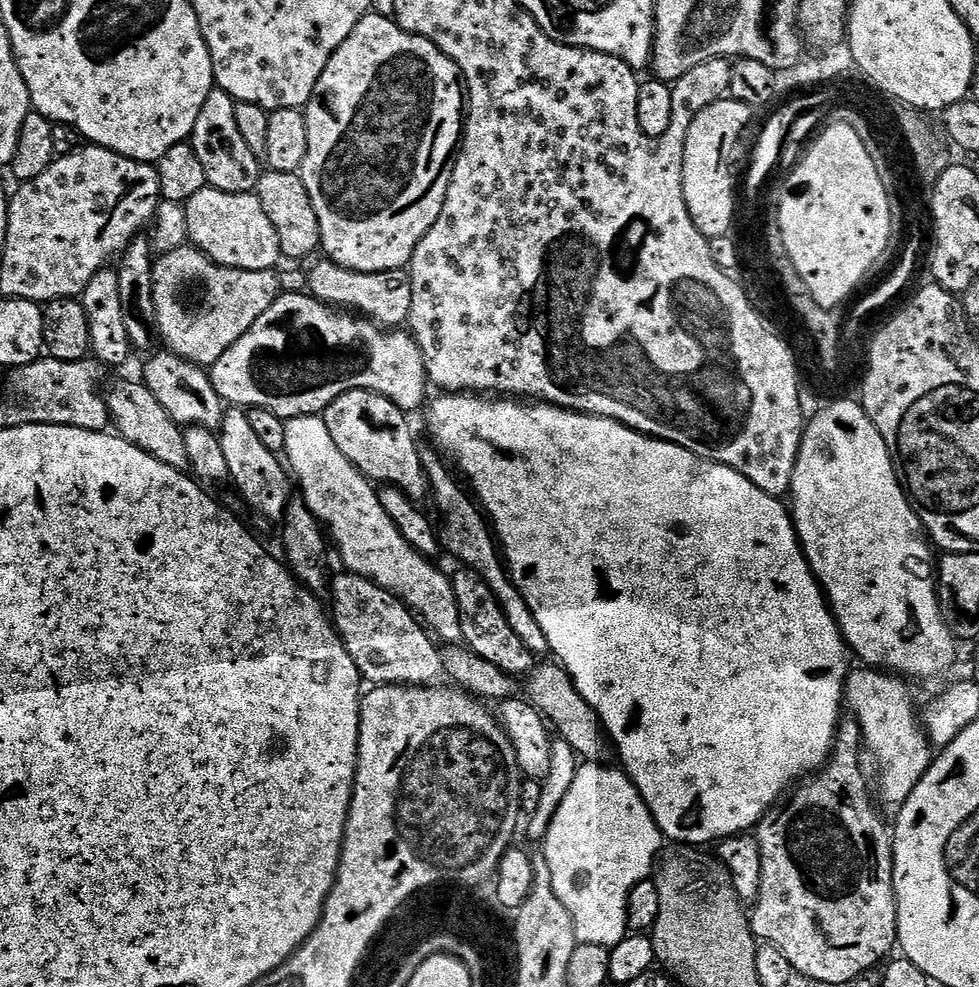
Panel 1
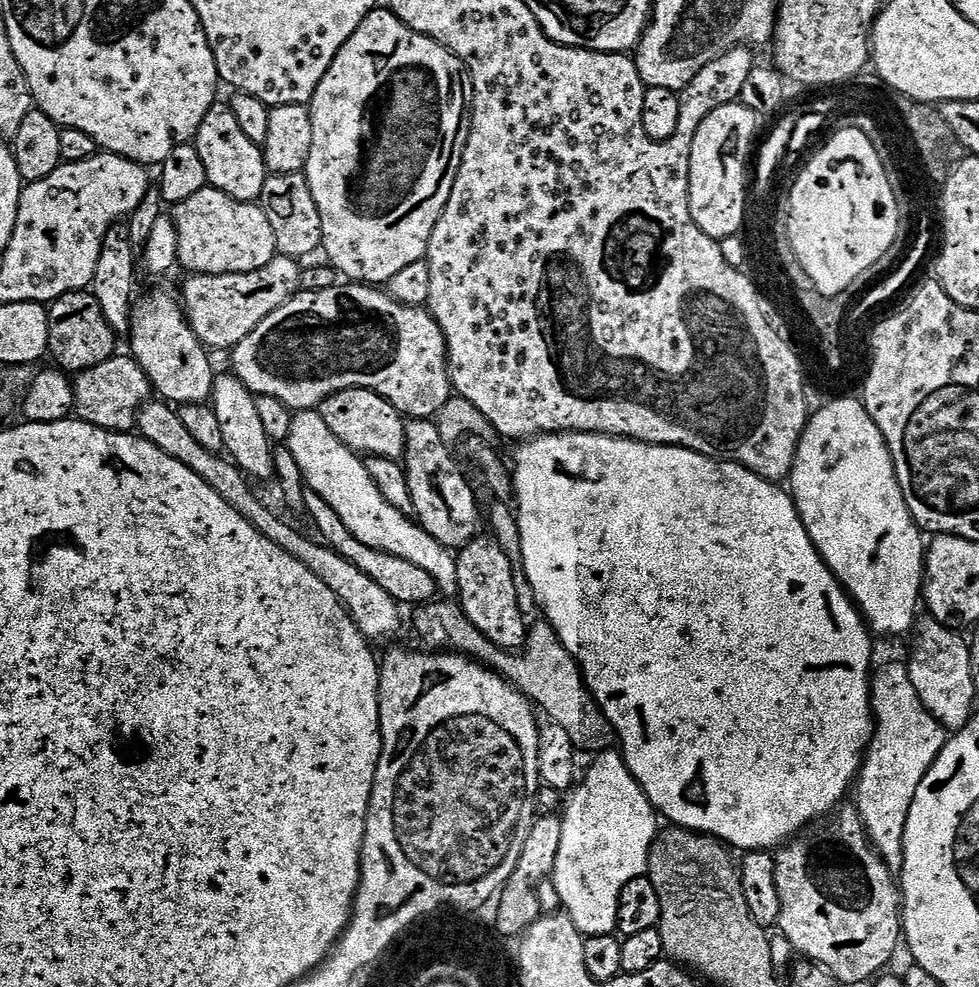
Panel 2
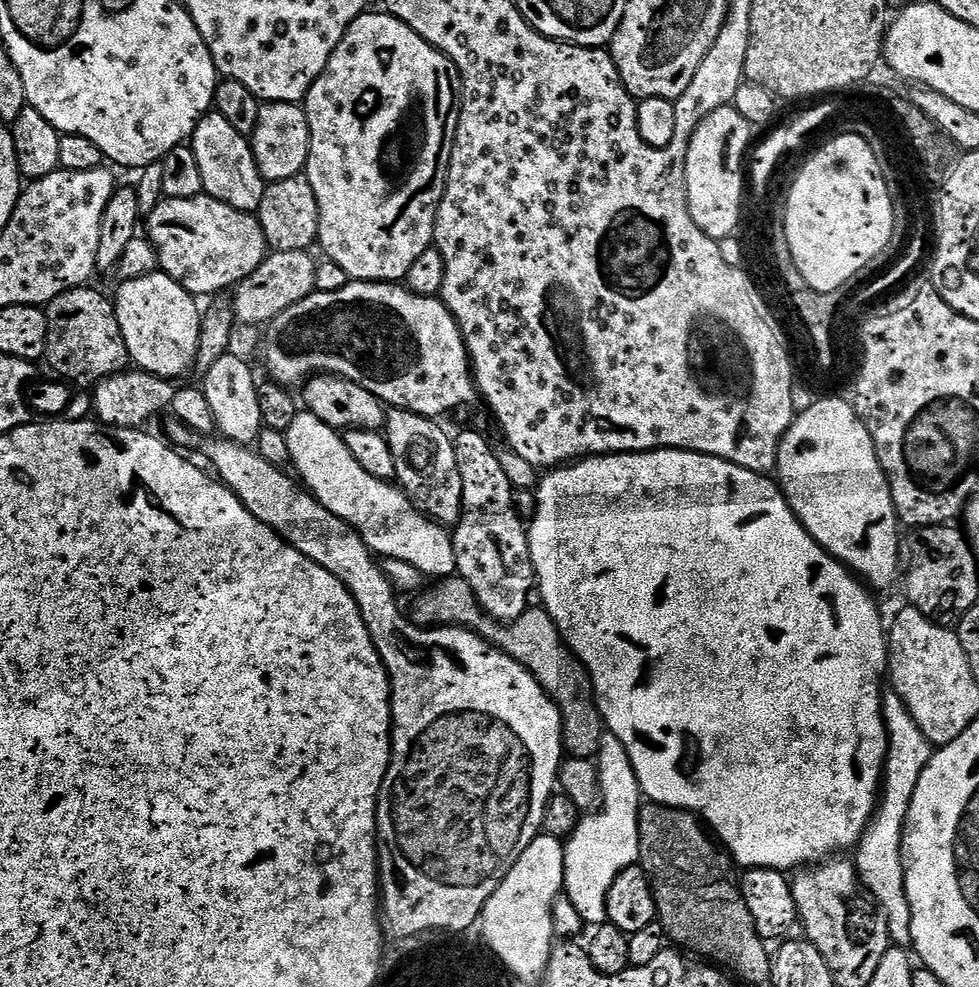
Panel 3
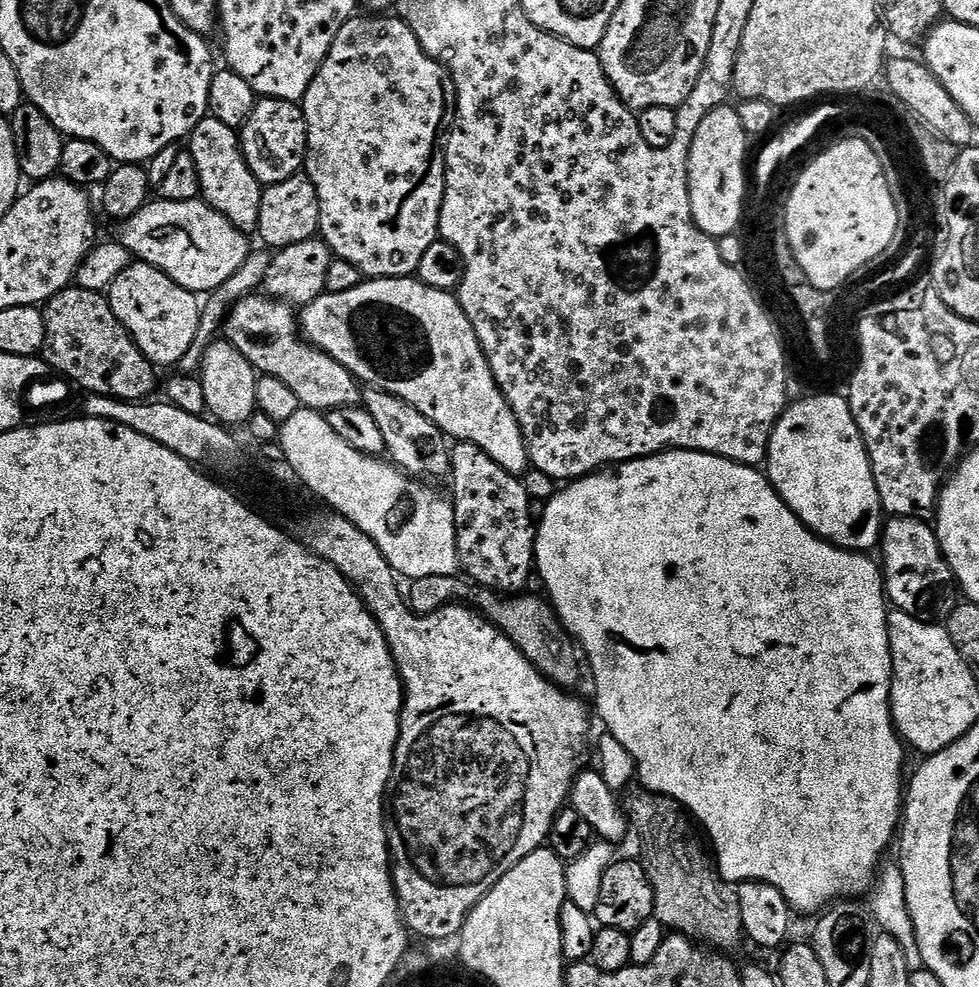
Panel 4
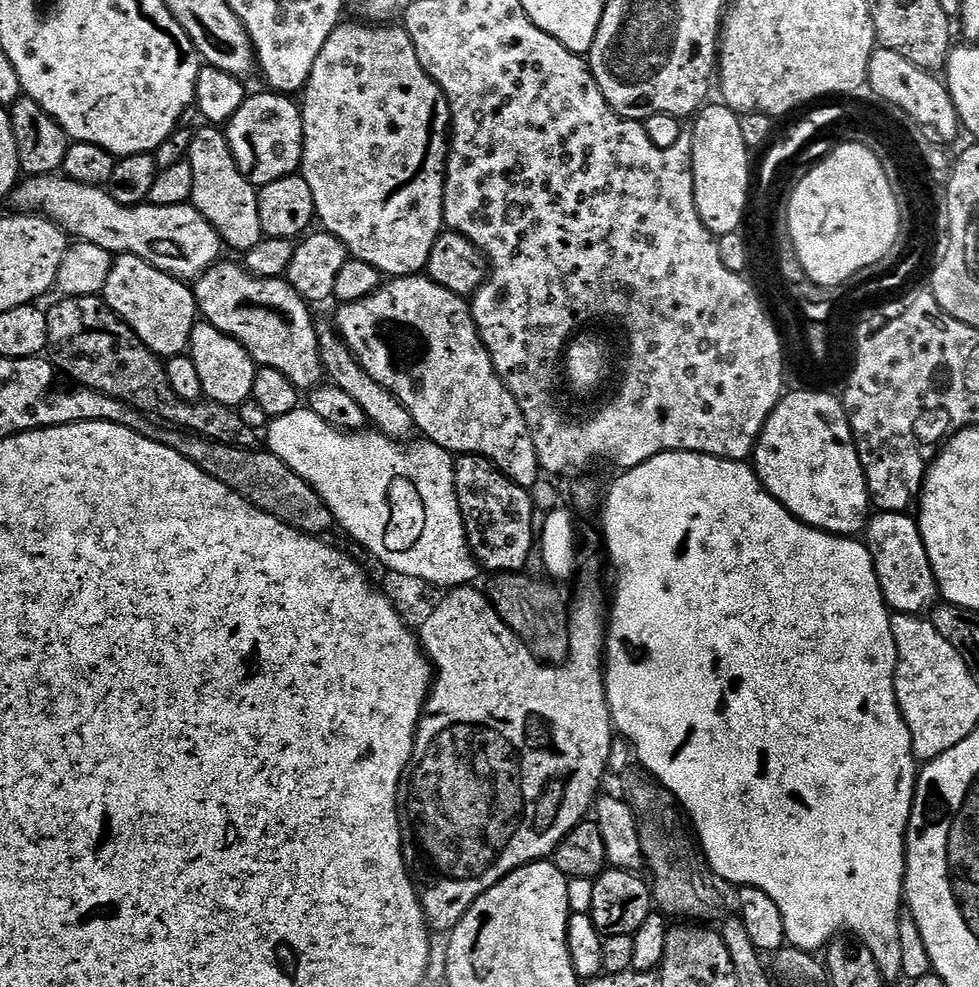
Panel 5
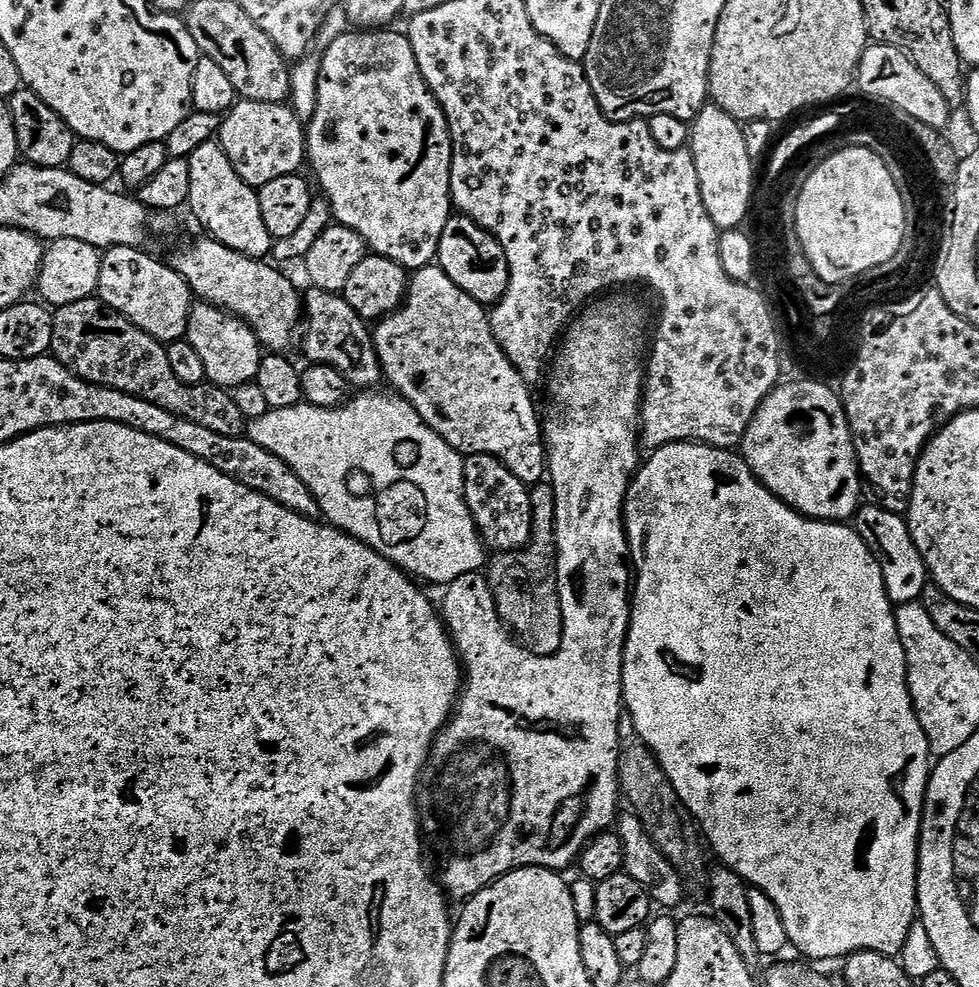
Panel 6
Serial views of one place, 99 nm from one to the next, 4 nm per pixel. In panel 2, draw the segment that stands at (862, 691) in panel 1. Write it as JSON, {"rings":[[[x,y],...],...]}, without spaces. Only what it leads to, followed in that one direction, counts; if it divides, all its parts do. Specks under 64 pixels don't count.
{"rings":[[[907,663],[901,664],[884,664],[875,669],[872,673],[872,716],[876,719],[876,733],[872,736],[872,744],[869,746],[868,751],[864,758],[864,765],[860,767],[860,775],[854,785],[854,796],[856,792],[856,801],[854,807],[860,813],[864,828],[868,831],[868,840],[871,842],[872,847],[876,849],[886,862],[886,866],[892,873],[899,873],[900,867],[904,864],[904,835],[906,834],[906,818],[910,818],[910,806],[914,802],[914,794],[918,794],[918,786],[922,786],[922,778],[926,778],[926,774],[930,770],[930,766],[934,766],[934,762],[938,758],[938,754],[943,750],[945,744],[948,743],[950,736],[945,727],[936,720],[934,714],[930,712],[922,704],[922,700],[918,696],[918,692],[914,690],[914,685],[910,680],[908,673]]]}

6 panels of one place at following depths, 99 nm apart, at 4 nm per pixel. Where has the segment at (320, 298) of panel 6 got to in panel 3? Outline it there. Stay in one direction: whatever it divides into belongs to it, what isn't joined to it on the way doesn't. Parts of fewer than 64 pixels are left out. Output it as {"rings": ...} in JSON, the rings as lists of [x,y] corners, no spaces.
{"rings":[[[391,407],[385,413],[384,433],[394,455],[396,480],[401,491],[405,492],[412,505],[429,519],[452,528],[461,516],[462,476],[458,474],[457,455],[454,454],[453,448],[455,441],[437,424],[439,423],[431,417],[416,415],[404,408]]]}

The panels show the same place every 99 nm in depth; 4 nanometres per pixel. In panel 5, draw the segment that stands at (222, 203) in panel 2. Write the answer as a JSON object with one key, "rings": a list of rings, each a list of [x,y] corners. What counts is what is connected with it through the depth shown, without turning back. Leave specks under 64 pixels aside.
{"rings":[[[53,174],[21,179],[11,194],[10,204],[24,214],[47,216],[77,241],[102,246],[102,250],[113,254],[137,256],[185,282],[203,276],[221,259],[219,234],[191,203],[178,206],[154,206],[147,202],[135,206],[119,204],[104,188],[82,186],[82,182],[74,182],[63,174]]]}

